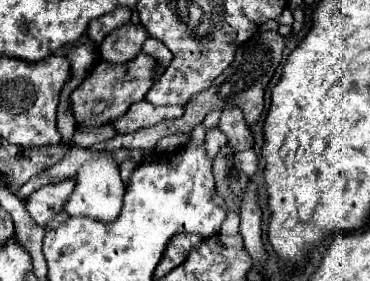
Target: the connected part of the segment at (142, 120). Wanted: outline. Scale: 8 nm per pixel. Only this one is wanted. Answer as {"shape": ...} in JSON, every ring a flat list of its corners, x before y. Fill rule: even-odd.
{"shape":[[140,100,140,102,134,102,130,106,130,110,122,118,112,120,110,126,118,134,128,134,128,132,136,132,140,128,154,126,154,124,164,122,164,120,178,118,182,114,184,114,182,106,154,106,154,104,146,102,146,100]]}

